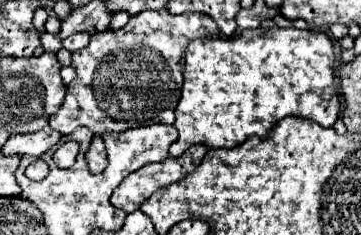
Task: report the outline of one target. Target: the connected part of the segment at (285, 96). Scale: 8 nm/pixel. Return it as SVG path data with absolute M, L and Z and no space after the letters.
M295 27L281 29L245 29L235 37L215 37L215 39L195 39L185 51L185 71L183 71L183 93L175 109L175 127L179 139L169 147L169 157L181 157L191 145L205 147L237 147L247 137L257 135L267 139L271 129L283 117L303 117L321 123L323 127L333 127L339 117L339 93L335 85L335 53L333 41L319 31L301 31Z

